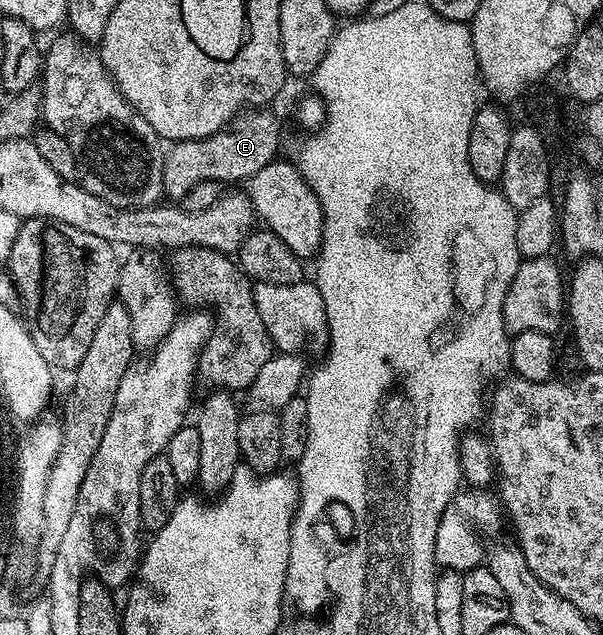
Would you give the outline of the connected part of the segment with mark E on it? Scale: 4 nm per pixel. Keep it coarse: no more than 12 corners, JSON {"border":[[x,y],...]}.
{"border":[[240,112],[216,134],[174,143],[163,193],[239,182],[276,161],[279,118]]}

